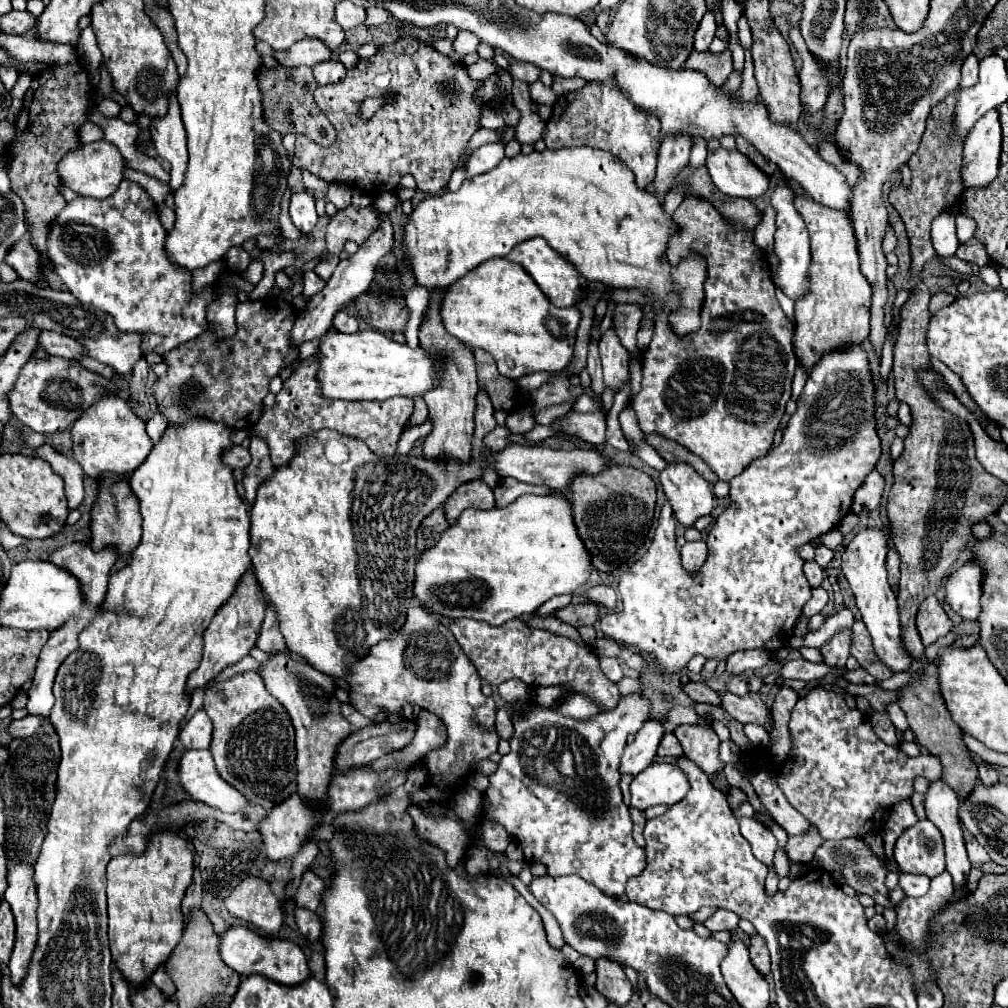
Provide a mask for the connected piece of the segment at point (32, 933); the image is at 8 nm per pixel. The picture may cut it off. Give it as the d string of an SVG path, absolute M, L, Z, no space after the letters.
M14 861L8 865L8 889L4 893L4 899L10 903L12 913L16 917L16 945L12 951L12 959L8 963L12 979L16 983L22 981L26 975L26 965L30 961L30 953L34 951L36 937L38 937L38 927L36 927L36 907L38 907L38 893L36 893L36 883L34 883L34 867L28 865L26 861Z

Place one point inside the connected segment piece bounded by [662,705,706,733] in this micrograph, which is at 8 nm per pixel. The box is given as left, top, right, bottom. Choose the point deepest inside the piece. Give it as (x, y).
(679, 715)

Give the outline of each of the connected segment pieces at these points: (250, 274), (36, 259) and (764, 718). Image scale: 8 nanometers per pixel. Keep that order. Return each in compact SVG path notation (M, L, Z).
M252 261L252 263L248 265L248 269L242 273L242 279L248 281L248 283L252 283L252 285L256 285L256 283L262 279L262 271L264 271L262 261Z
M28 237L18 241L18 245L14 245L14 249L10 249L10 253L6 255L6 263L12 265L22 279L32 281L32 283L38 283L40 273L44 269L48 269L46 261L42 261L40 253L30 245Z
M730 691L720 693L722 701L724 701L724 709L740 723L756 723L760 727L764 727L768 733L774 731L774 721L770 717L770 709L768 705L762 701L762 697L758 693L748 693L746 697L738 697Z

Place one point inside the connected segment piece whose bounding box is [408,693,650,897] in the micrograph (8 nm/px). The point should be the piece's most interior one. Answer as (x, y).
(557, 792)

